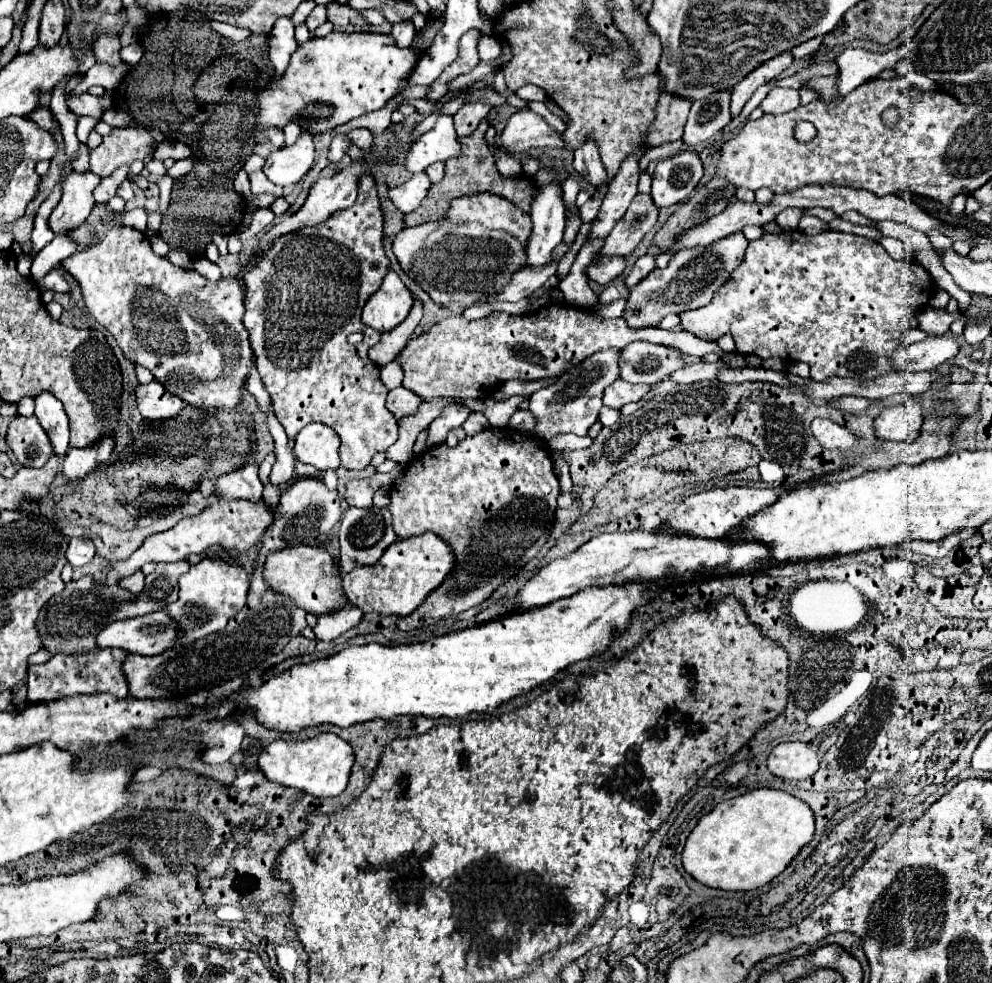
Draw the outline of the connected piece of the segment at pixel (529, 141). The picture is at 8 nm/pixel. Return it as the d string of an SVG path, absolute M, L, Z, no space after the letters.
M532 110L510 116L498 138L498 148L508 154L528 152L530 148L564 148L564 138Z

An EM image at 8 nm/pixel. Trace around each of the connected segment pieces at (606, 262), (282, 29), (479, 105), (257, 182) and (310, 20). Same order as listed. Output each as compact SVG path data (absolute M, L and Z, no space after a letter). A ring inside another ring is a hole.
M606 256L606 258L598 260L594 266L588 268L588 276L590 276L590 280L594 280L594 282L606 286L606 284L610 284L614 278L618 278L618 276L624 272L624 268L626 268L626 260L624 260L624 258L620 258L620 256L608 258L608 256Z
M278 18L272 30L272 38L268 40L270 44L270 62L274 66L275 79L282 78L284 70L288 68L290 62L290 54L294 54L294 50L298 48L296 40L294 40L294 24L290 22L290 18Z
M466 102L454 116L454 128L458 136L470 136L474 128L488 116L490 104L484 102Z
M254 172L250 174L250 186L252 186L252 194L254 196L260 196L260 194L272 194L274 198L280 198L282 196L282 188L272 184L264 172Z
M316 6L312 12L310 12L310 16L306 18L306 26L308 26L308 30L310 30L310 34L314 36L314 30L320 26L320 24L324 24L326 22L326 8L324 6Z

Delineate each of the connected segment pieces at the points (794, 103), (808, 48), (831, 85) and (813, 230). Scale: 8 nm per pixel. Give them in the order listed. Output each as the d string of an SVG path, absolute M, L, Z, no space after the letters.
M790 88L770 90L768 96L760 104L760 108L764 112L772 112L772 114L784 114L784 112L790 112L790 110L794 110L798 106L800 106L798 90L790 90Z
M825 35L816 36L816 38L812 38L812 40L802 42L800 46L792 48L792 54L794 54L796 58L802 58L802 56L810 56L810 54L814 54L814 52L820 48L820 44L822 44L824 37Z
M818 76L818 78L812 78L808 82L804 82L802 88L808 88L812 92L818 94L818 100L822 102L834 102L838 98L842 98L838 94L838 86L836 86L838 78L832 78L832 76Z
M806 216L800 220L798 229L809 235L816 235L828 230L829 224L816 216Z

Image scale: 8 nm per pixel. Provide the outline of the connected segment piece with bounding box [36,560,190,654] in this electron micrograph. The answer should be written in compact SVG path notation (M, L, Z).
M186 560L174 562L174 564L164 564L160 562L158 568L150 576L150 590L142 590L140 594L132 596L126 594L126 588L122 586L108 586L102 582L96 582L90 574L82 576L80 580L72 580L66 584L66 588L52 596L46 606L42 606L36 628L42 636L42 648L48 650L50 654L90 654L96 650L96 634L108 626L108 622L116 620L126 620L134 618L138 614L152 614L156 610L166 610L168 604L176 602L178 598L178 578L190 568Z

